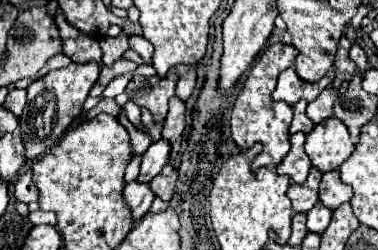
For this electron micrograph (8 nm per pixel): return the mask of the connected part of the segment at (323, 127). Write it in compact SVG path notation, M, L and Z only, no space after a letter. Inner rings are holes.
M326 118L316 124L310 134L306 134L306 154L320 172L336 170L352 152L354 140L348 134L348 128L338 118Z

